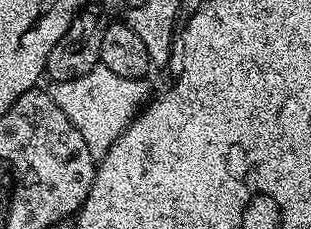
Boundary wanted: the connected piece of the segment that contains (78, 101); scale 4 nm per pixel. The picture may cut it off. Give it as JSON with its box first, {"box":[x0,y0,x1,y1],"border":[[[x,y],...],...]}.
{"box":[49,63,152,159],"border":[[[100,63],[77,79],[54,82],[49,92],[57,107],[69,115],[69,123],[81,131],[81,139],[85,139],[85,147],[89,147],[91,156],[98,159],[105,156],[109,147],[113,147],[117,138],[127,130],[128,123],[135,120],[143,106],[148,104],[152,93],[147,83],[137,77],[117,75]]]}

